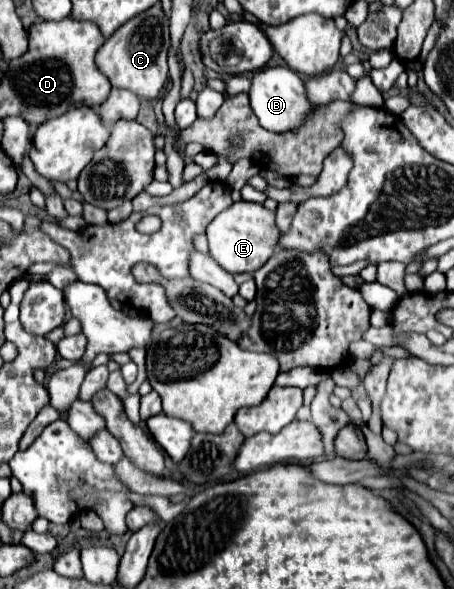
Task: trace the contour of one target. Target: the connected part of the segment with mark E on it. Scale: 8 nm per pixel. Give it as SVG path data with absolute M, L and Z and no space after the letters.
M243 200L225 208L207 226L209 254L223 270L231 274L259 270L271 258L279 236L281 234L275 226L275 214L269 212L263 204L253 204L253 202L243 202Z

